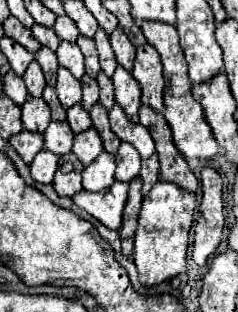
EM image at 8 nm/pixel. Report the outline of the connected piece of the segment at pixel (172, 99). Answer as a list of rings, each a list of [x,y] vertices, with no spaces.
[[[142,21],[140,25],[146,41],[160,53],[162,57],[162,65],[164,65],[164,79],[166,79],[166,87],[164,87],[164,115],[166,115],[166,121],[170,123],[172,127],[172,141],[174,145],[178,147],[178,151],[190,159],[190,157],[196,157],[196,159],[212,159],[212,155],[216,155],[220,151],[220,145],[216,143],[206,119],[204,119],[204,113],[202,113],[202,107],[200,103],[194,101],[192,97],[192,83],[188,79],[188,67],[186,67],[186,61],[184,61],[184,55],[182,55],[182,49],[178,45],[178,33],[176,33],[176,27],[174,25],[166,25],[166,23],[156,23],[156,21]]]

